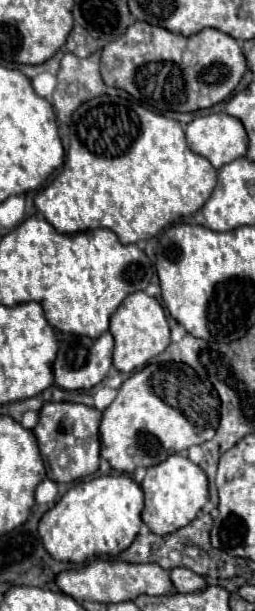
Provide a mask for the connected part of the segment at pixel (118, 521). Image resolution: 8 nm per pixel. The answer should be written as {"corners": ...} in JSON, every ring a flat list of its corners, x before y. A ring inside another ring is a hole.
{"corners":[[100,475,68,489,60,501,42,515,38,533,46,551,58,561,82,563,88,557,118,555,140,531,144,493,128,475]]}

